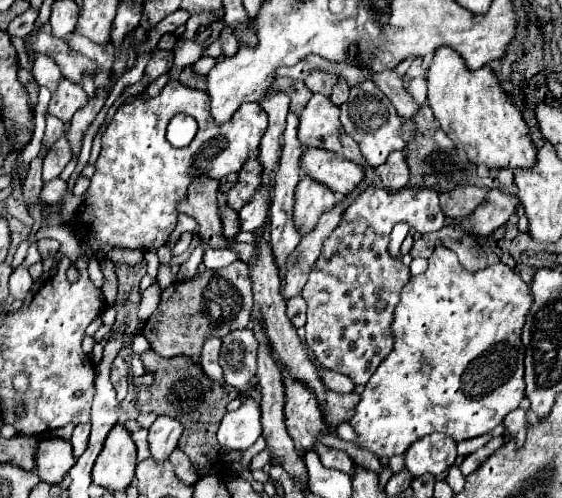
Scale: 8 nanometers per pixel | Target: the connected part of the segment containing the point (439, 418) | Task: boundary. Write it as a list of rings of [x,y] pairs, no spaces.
[[[437,242],[427,272],[411,276],[411,282],[405,284],[401,292],[401,302],[395,308],[391,326],[395,348],[365,384],[355,416],[349,422],[359,434],[357,444],[375,452],[379,458],[389,458],[403,454],[413,442],[433,432],[443,432],[461,442],[499,426],[525,398],[525,348],[521,344],[521,330],[531,302],[529,286],[507,264],[497,262],[483,270],[469,272],[449,248]]]

